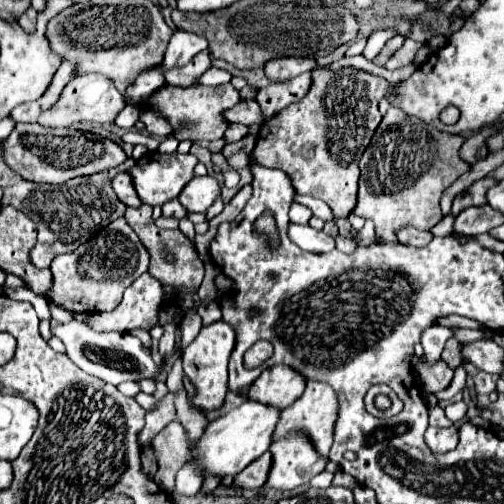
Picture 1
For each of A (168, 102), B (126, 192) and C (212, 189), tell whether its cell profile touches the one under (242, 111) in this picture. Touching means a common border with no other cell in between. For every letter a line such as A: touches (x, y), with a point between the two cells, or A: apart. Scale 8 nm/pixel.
A: touches (228, 109)
B: apart
C: apart

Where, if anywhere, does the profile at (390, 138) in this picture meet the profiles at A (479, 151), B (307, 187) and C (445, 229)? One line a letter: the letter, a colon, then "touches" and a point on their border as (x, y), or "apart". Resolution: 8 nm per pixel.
A: touches (460, 157)
B: touches (371, 138)
C: touches (437, 222)

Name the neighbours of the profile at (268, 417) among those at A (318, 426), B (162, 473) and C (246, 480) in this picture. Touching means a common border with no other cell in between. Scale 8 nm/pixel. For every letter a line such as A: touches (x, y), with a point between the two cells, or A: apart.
A: touches (275, 426)
B: touches (189, 451)
C: touches (251, 463)

